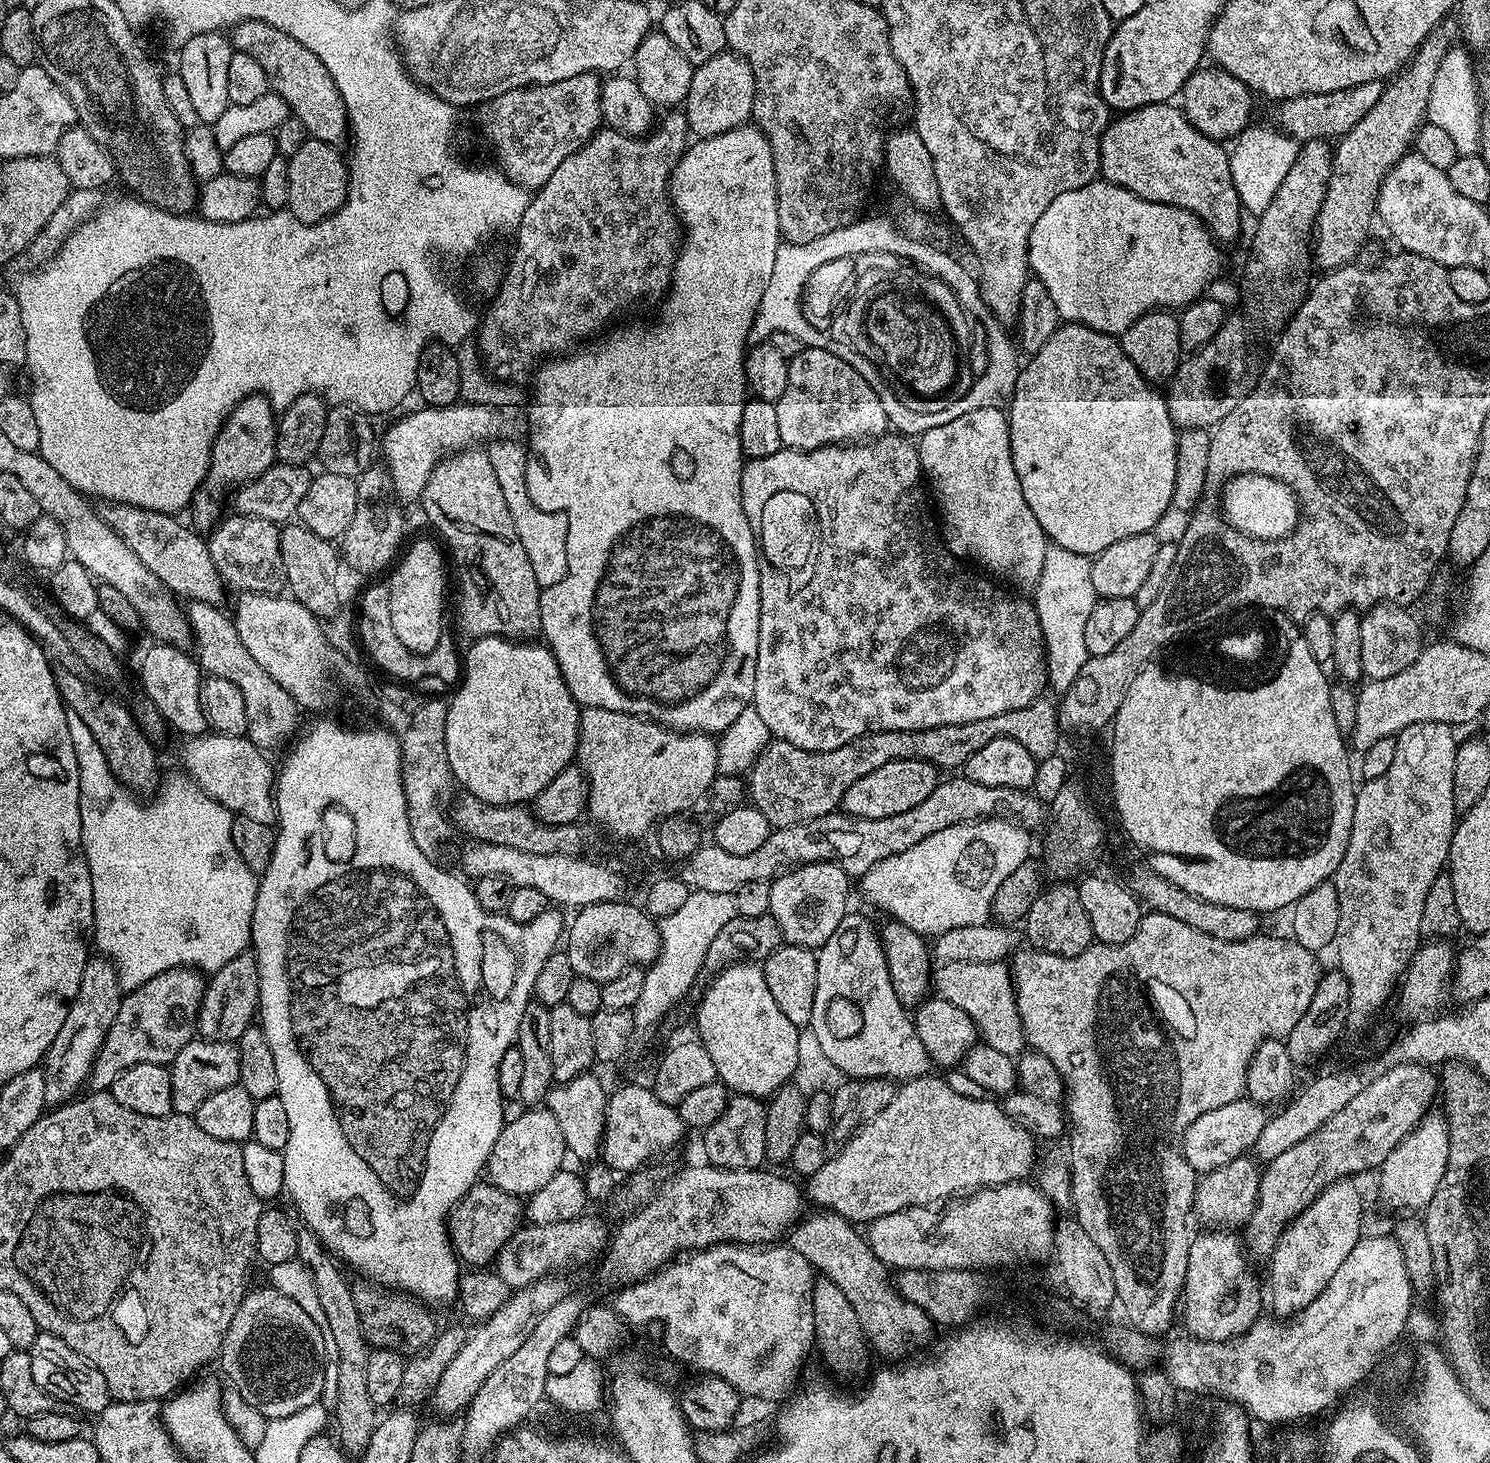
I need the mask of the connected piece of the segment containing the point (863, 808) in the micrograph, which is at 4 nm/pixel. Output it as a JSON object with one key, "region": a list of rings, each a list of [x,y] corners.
{"region":[[[895,760],[886,762],[886,766],[878,766],[878,770],[870,770],[866,778],[858,778],[850,790],[844,792],[842,808],[851,819],[873,820],[874,818],[890,818],[890,814],[902,814],[925,798],[934,794],[938,783],[938,770],[925,760]]]}

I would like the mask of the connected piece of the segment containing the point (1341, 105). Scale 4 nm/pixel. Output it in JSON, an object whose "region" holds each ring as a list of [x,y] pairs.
{"region":[[[1371,80],[1336,92],[1300,95],[1281,101],[1279,105],[1281,129],[1300,142],[1339,138],[1348,133],[1359,120],[1366,118],[1368,111],[1378,102],[1381,91],[1381,81]]]}

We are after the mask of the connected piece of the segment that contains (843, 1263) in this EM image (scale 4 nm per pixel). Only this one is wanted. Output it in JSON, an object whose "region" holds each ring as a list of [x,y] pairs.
{"region":[[[831,1210],[817,1213],[817,1216],[805,1215],[787,1233],[787,1247],[798,1250],[802,1258],[812,1263],[813,1269],[820,1271],[821,1268],[827,1280],[834,1282],[834,1286],[846,1294],[850,1306],[854,1306],[854,1314],[858,1314],[858,1322],[862,1322],[864,1337],[871,1351],[875,1355],[877,1352],[885,1356],[888,1359],[885,1361],[900,1362],[908,1358],[903,1356],[926,1347],[932,1340],[934,1321],[918,1306],[914,1306],[914,1302],[896,1291],[890,1279],[890,1269],[877,1258],[874,1250],[870,1250],[867,1239],[852,1229],[855,1228],[853,1221]]]}

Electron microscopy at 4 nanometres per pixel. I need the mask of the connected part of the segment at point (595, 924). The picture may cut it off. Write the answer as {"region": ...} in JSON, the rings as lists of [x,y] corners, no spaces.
{"region":[[[619,899],[587,904],[573,915],[576,916],[573,920],[571,917],[566,928],[566,951],[570,958],[570,966],[574,966],[577,976],[594,978],[602,985],[608,980],[618,978],[622,970],[651,964],[660,953],[660,930],[657,921],[637,905],[636,909],[634,905],[624,903],[623,899]]]}

